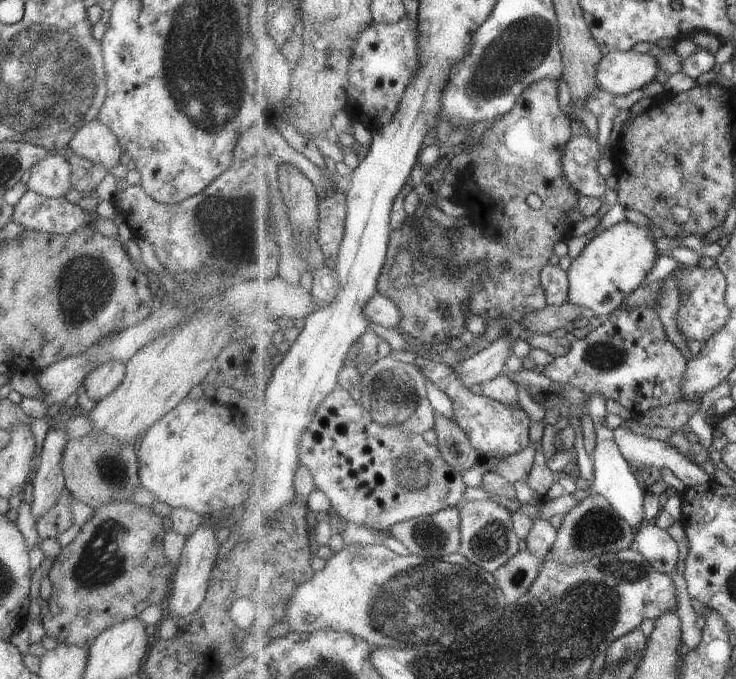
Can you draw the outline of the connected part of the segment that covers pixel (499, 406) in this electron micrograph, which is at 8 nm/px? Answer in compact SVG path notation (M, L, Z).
M418 356L416 365L441 391L444 391L453 401L454 416L457 423L469 434L474 446L481 450L482 455L489 458L503 459L526 450L530 446L530 428L533 418L528 411L519 404L504 404L490 396L476 394L471 388L460 380L460 376L454 372L454 365L446 366L444 363L436 362Z

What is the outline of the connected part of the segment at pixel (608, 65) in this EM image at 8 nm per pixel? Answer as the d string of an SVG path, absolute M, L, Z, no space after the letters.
M614 51L600 62L599 82L604 91L626 96L665 78L660 60L648 53Z

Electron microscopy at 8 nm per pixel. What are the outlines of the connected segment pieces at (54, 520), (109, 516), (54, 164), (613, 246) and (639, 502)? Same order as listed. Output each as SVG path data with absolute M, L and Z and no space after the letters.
M64 490L62 496L58 498L58 502L46 514L40 514L40 518L36 518L36 528L40 540L59 537L62 532L72 526L70 501L73 499L71 493Z
M128 501L107 502L95 509L92 518L80 526L76 538L55 558L49 571L53 586L47 600L50 612L40 620L46 630L45 636L82 648L90 648L106 628L124 618L137 617L147 606L164 607L175 569L165 555L163 538L166 526L152 507Z
M50 152L46 158L36 162L26 184L28 191L34 191L48 198L64 197L72 188L72 170L65 156Z
M624 220L601 232L584 248L570 267L570 300L576 306L593 309L607 319L627 302L628 296L641 287L656 261L660 249L650 228Z
M593 394L589 396L589 414L596 422L598 428L598 448L596 448L594 456L595 478L591 482L589 494L600 492L604 494L610 502L618 509L618 512L628 521L634 528L639 529L647 518L645 513L646 493L642 484L640 484L636 473L632 470L632 465L627 456L622 452L620 444L616 438L615 430L608 428L609 422L606 420L608 415L608 398L602 394Z

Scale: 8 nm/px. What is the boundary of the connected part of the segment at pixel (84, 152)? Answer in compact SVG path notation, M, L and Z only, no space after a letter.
M98 118L82 126L72 137L69 147L92 164L104 166L109 173L120 164L124 153L117 136Z

